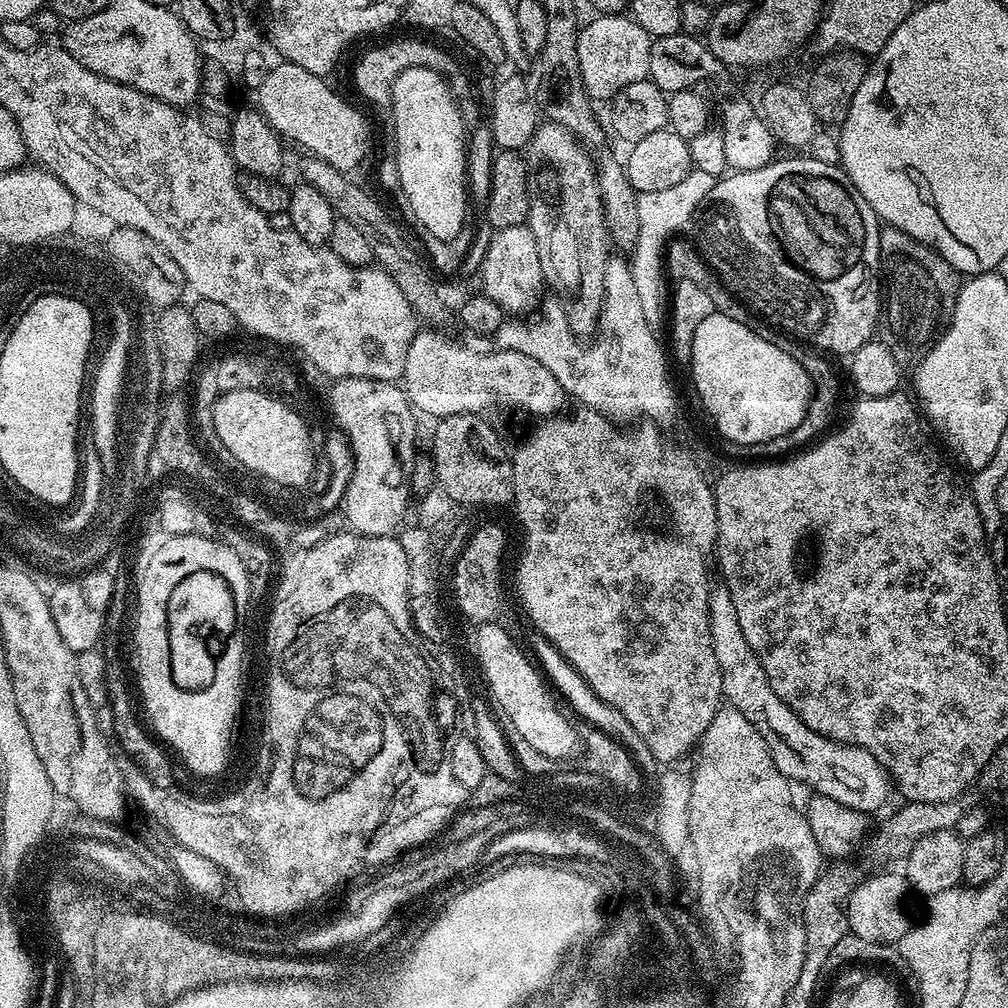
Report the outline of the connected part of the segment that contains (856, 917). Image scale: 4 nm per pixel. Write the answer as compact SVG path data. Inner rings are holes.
M880 872L866 880L861 879L853 888L845 904L850 933L857 934L871 946L890 944L896 946L913 928L912 900L908 877L896 872ZM897 872L897 873L896 873ZM909 896L909 897L908 897Z

